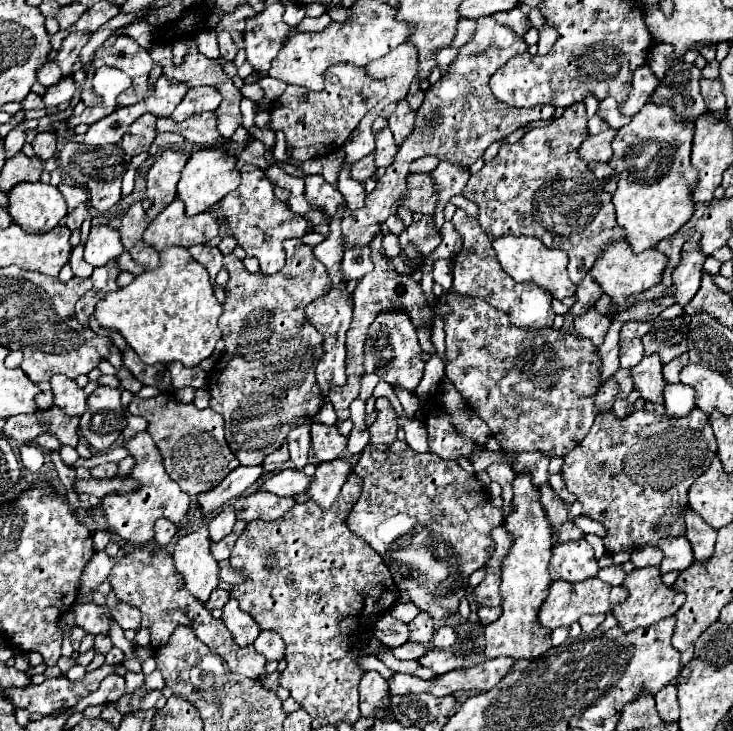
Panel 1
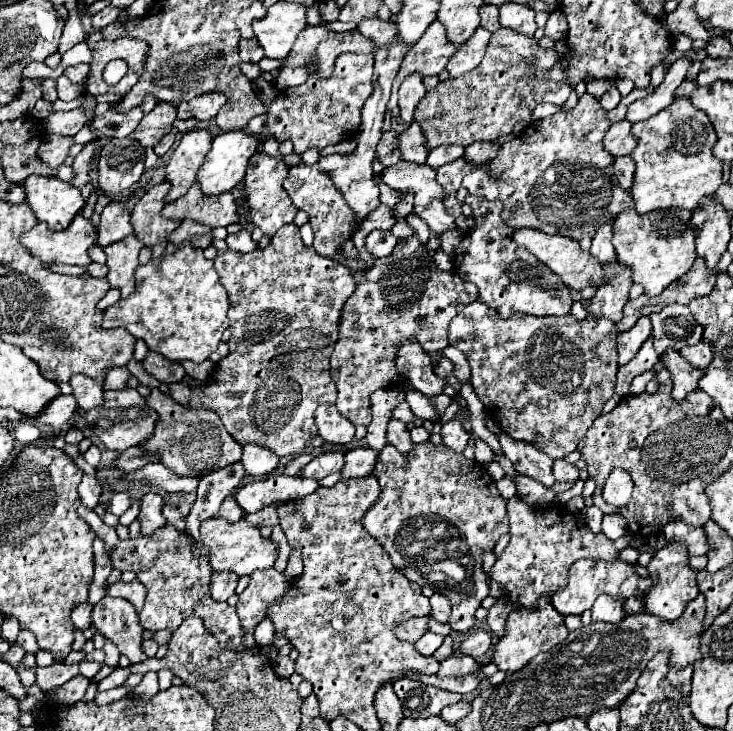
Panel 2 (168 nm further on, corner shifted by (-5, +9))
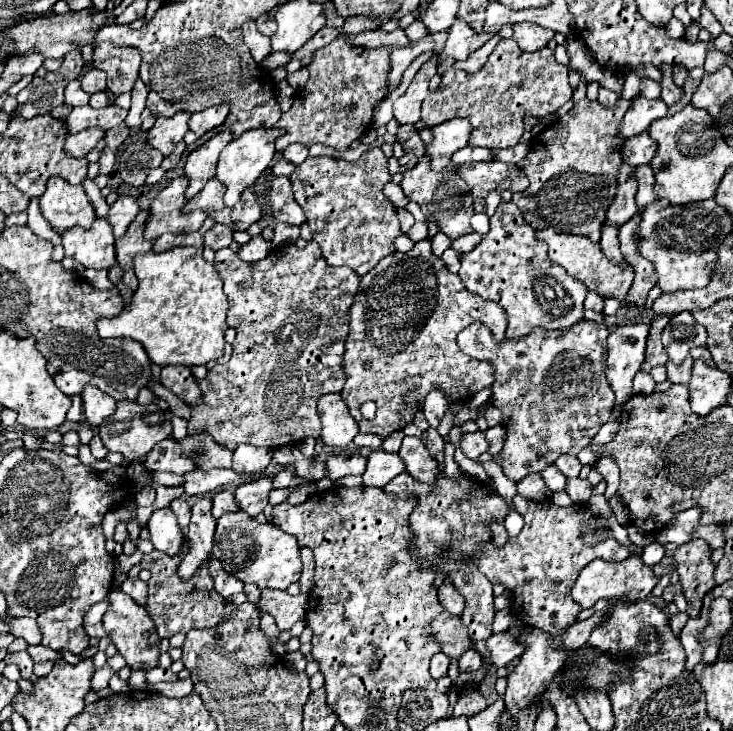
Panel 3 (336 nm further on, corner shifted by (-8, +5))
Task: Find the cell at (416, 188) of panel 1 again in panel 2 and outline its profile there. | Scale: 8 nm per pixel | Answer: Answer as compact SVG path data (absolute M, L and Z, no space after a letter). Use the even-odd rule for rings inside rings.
M463 159L451 161L451 163L441 165L439 169L435 169L435 173L437 173L437 183L443 187L443 205L445 205L445 209L447 209L451 215L455 215L455 217L461 215L459 203L457 203L457 199L455 199L455 193L457 193L457 189L461 187L463 177L465 177L469 171L473 171L473 169L477 169L477 167L471 165L471 163L467 163L467 161L463 161Z

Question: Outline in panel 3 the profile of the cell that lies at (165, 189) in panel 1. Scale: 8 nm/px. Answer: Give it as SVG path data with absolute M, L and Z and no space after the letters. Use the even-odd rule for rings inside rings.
M228 129L226 131L220 131L218 135L214 135L210 141L206 141L204 145L200 145L198 149L194 149L186 157L184 175L190 179L190 185L186 189L186 199L192 199L216 175L216 163L218 163L220 151L232 139L234 139L232 131L228 131Z

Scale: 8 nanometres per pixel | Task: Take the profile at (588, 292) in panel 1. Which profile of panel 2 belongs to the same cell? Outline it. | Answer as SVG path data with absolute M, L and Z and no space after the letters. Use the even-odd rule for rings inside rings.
M607 223L603 227L599 227L599 231L593 237L593 245L591 245L591 257L595 257L599 263L603 265L611 265L615 263L615 249L611 245L611 237L613 237L613 225Z

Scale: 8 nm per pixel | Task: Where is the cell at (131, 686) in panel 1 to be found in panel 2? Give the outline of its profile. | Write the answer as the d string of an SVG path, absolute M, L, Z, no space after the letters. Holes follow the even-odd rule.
M105 595L103 601L93 605L91 619L95 629L111 639L117 649L129 657L131 663L141 663L147 659L147 655L141 651L143 627L129 601Z

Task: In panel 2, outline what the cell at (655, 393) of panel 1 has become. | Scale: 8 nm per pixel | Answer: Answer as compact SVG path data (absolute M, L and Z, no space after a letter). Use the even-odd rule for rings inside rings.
M671 349L661 355L661 361L663 361L665 369L671 373L671 381L673 381L671 397L675 401L683 401L689 391L697 389L697 381L703 375L701 369L691 367L677 351L671 351Z

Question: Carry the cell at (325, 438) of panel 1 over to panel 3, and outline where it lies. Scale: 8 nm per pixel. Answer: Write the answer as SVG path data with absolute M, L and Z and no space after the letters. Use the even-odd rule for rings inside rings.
M328 393L318 399L318 415L322 421L320 439L330 447L346 447L358 433L358 423L350 415L340 393Z

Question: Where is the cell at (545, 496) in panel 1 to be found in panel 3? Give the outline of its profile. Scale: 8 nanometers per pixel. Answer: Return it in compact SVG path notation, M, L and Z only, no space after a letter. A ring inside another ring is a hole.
M562 455L562 457L558 457L558 459L556 459L556 467L558 467L566 477L578 477L578 473L580 473L580 469L582 469L580 461L578 461L576 457L572 457L572 455Z

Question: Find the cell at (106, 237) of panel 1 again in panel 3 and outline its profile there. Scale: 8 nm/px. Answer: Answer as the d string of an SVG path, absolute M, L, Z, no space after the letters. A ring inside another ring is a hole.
M120 195L114 205L110 205L108 211L108 221L114 227L114 237L122 237L132 223L132 219L138 215L140 207L130 195Z

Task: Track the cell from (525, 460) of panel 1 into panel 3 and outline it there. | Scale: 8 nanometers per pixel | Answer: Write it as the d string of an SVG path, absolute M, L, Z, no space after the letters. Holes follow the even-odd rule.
M554 463L548 465L540 475L542 475L542 479L546 481L546 485L548 485L550 491L564 491L568 479L558 471L558 467L556 467Z

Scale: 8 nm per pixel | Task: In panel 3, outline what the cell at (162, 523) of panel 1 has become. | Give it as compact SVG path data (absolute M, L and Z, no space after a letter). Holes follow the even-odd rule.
M174 499L170 503L170 509L176 513L176 519L178 519L178 525L180 527L188 527L190 523L190 505L186 503L186 499Z

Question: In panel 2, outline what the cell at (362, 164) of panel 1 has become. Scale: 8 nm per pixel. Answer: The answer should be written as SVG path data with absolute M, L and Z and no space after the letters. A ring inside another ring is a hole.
M395 131L383 133L377 149L379 149L379 153L381 153L383 157L387 157L387 159L379 159L381 165L385 165L385 167L395 165L395 163L399 161L399 157L397 157L397 133L395 133Z

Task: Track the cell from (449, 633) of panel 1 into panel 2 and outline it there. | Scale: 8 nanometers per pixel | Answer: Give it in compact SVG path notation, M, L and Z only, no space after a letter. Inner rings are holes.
M445 635L443 645L433 653L433 657L435 657L437 661L443 661L443 659L447 659L451 653L453 653L453 637L451 637L451 635Z

